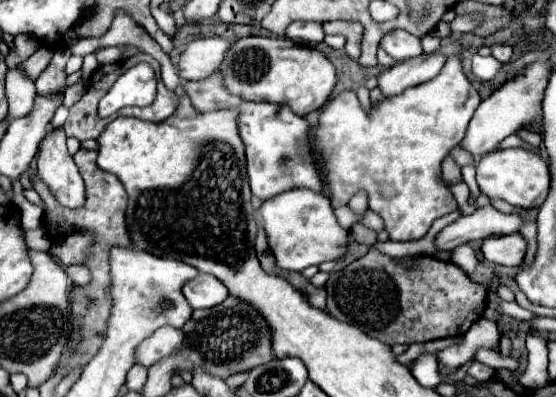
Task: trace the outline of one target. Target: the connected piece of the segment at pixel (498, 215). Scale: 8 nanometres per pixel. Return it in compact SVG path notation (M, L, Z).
M491 204L477 208L469 216L459 216L453 224L443 228L435 244L439 250L453 250L455 246L467 244L471 240L485 240L489 236L519 232L525 222L535 222L537 210L523 210L519 214L503 214Z

